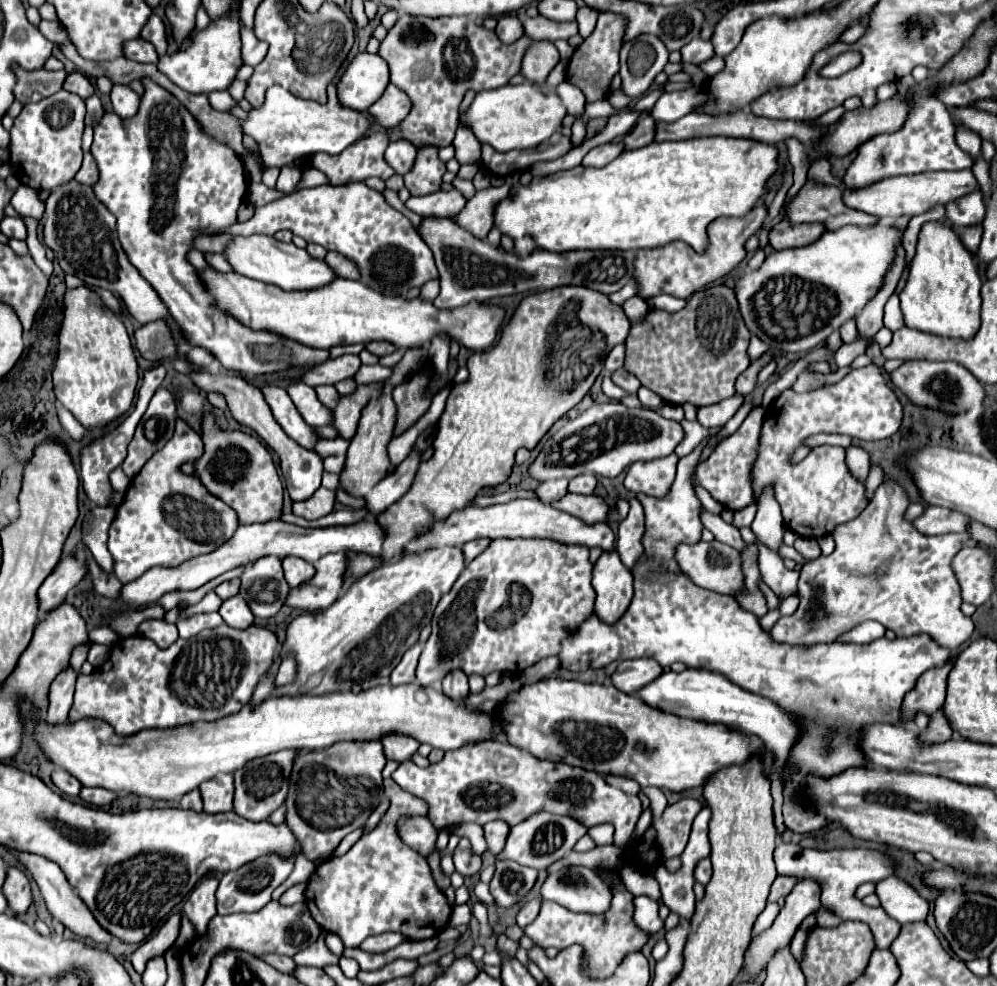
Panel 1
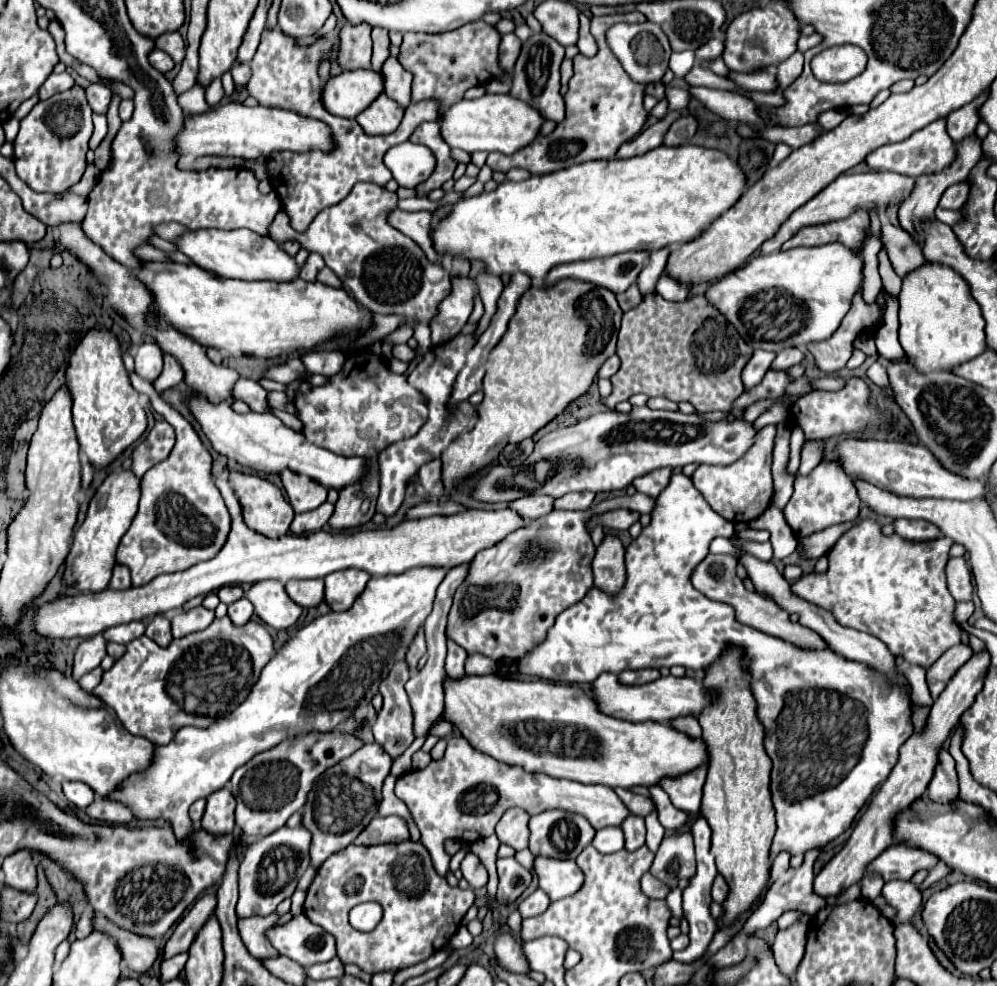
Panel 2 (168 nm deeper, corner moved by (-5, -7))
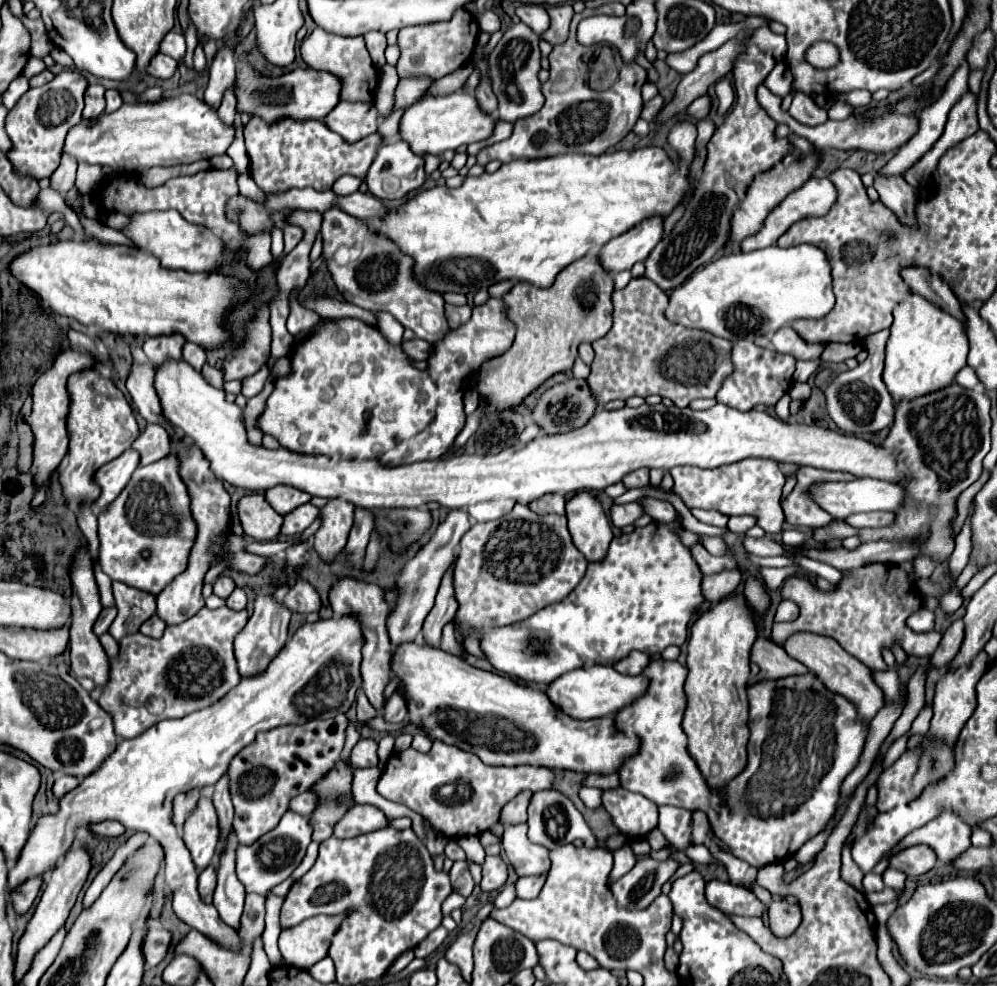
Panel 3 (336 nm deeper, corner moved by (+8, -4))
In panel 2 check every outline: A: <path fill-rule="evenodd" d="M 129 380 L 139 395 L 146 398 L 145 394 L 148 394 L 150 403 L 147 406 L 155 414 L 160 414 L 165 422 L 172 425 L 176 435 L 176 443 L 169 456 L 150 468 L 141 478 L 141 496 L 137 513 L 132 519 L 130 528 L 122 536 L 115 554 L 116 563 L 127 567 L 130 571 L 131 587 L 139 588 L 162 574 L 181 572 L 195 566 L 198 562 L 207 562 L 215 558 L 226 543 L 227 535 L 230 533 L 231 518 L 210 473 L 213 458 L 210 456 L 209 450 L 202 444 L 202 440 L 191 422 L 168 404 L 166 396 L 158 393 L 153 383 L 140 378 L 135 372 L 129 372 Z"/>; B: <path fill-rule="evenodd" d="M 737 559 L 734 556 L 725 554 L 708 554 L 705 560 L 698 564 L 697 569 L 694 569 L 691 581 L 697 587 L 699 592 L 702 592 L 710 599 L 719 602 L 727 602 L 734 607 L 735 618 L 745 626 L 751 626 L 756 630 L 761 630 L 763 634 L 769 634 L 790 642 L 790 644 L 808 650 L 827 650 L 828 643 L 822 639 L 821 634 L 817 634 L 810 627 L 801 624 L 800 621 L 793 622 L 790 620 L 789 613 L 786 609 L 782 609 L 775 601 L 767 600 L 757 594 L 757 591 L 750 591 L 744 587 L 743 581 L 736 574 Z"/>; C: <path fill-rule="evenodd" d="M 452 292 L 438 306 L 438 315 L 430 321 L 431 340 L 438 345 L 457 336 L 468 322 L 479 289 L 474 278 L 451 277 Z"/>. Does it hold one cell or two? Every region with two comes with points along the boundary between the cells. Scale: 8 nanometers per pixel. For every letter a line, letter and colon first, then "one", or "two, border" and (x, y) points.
A: one
B: one
C: one

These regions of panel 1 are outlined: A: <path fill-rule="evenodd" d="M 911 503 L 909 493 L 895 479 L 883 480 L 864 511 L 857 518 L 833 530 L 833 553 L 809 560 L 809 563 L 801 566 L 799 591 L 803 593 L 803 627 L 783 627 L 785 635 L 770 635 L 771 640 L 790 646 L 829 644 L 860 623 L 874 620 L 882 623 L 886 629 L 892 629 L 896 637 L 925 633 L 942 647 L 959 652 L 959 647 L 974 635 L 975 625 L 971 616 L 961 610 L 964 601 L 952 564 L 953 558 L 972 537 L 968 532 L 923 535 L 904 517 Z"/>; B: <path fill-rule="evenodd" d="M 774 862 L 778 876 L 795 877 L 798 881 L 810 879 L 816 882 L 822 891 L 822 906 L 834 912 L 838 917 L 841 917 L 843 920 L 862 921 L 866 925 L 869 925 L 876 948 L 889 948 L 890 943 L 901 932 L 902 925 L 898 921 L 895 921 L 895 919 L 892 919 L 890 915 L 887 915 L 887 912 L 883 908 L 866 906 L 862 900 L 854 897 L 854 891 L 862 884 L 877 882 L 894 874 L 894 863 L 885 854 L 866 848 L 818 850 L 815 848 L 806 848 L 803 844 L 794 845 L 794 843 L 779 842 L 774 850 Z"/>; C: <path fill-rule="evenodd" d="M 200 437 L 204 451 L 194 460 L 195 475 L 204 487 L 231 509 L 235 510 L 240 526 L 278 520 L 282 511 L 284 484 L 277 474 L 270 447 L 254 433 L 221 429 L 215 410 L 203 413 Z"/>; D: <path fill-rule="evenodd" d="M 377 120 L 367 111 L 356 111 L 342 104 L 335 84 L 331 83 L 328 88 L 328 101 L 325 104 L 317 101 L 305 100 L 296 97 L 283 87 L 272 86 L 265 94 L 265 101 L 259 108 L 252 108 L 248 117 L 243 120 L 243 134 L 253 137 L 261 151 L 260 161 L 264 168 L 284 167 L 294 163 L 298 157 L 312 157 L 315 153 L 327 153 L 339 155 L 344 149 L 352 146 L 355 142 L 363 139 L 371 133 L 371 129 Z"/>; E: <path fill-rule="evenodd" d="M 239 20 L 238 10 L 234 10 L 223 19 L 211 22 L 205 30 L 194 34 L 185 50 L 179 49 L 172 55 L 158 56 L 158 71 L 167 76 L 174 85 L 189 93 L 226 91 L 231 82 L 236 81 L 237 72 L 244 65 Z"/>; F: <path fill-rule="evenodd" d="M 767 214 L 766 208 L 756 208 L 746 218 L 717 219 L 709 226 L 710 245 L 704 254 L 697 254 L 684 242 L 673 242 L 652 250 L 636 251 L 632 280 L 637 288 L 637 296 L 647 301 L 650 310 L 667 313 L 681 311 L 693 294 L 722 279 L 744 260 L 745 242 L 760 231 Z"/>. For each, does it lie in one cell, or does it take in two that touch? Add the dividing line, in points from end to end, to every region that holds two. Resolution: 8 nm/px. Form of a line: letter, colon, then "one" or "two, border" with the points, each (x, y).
A: one
B: one
C: one
D: one
E: one
F: two, border (646, 300), (657, 294), (664, 293), (686, 300)

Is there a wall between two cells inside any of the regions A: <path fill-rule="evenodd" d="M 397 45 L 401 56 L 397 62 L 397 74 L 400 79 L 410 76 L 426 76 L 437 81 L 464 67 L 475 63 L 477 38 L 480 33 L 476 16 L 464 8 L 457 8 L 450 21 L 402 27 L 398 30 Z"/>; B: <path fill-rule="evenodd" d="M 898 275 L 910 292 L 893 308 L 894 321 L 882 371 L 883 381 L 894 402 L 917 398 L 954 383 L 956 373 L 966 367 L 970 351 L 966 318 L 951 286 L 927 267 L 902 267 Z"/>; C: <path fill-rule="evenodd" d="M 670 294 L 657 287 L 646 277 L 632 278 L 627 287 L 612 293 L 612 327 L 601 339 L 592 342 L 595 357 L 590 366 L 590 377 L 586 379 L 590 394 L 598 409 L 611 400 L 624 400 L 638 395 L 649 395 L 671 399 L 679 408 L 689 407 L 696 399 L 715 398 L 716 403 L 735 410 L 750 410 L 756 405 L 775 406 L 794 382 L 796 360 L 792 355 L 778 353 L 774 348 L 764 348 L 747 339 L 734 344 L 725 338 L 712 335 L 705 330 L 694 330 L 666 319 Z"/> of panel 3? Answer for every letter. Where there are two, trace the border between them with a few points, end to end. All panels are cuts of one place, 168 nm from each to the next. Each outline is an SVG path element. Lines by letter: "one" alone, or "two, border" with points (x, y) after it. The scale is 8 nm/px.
A: one
B: two, border (910, 292), (917, 292), (965, 324)
C: two, border (734, 344), (731, 349), (732, 372), (721, 383), (716, 395), (713, 397)

